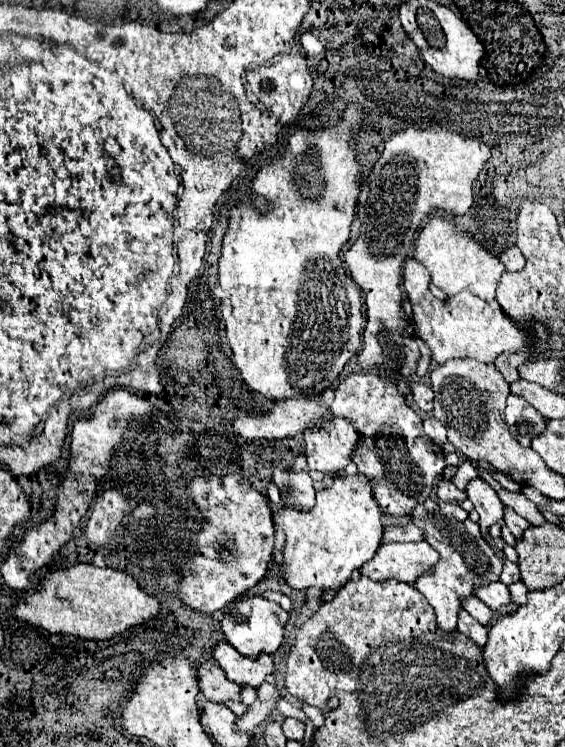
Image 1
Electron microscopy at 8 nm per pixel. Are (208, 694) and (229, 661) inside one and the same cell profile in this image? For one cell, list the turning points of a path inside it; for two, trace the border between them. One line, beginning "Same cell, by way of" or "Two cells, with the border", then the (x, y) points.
Two cells, with the border (212, 659), (217, 661), (218, 667), (222, 668), (222, 671), (231, 682), (240, 685)

